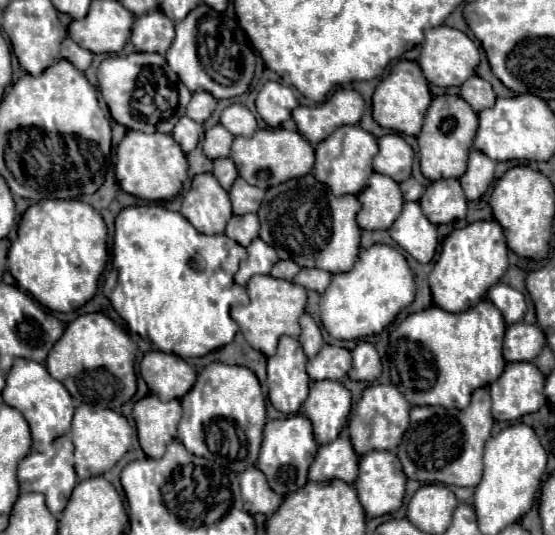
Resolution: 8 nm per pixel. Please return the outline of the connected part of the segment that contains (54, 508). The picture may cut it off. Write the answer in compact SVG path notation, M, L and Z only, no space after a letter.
M67 437L57 439L57 449L55 451L47 451L47 453L33 451L33 453L29 453L25 459L19 461L19 469L17 469L17 481L19 481L21 491L23 493L29 493L29 491L43 493L45 495L45 505L53 515L59 515L65 509L65 505L71 497L71 491L77 485L77 475L75 475L73 461L71 461L73 445L65 445L65 439Z

